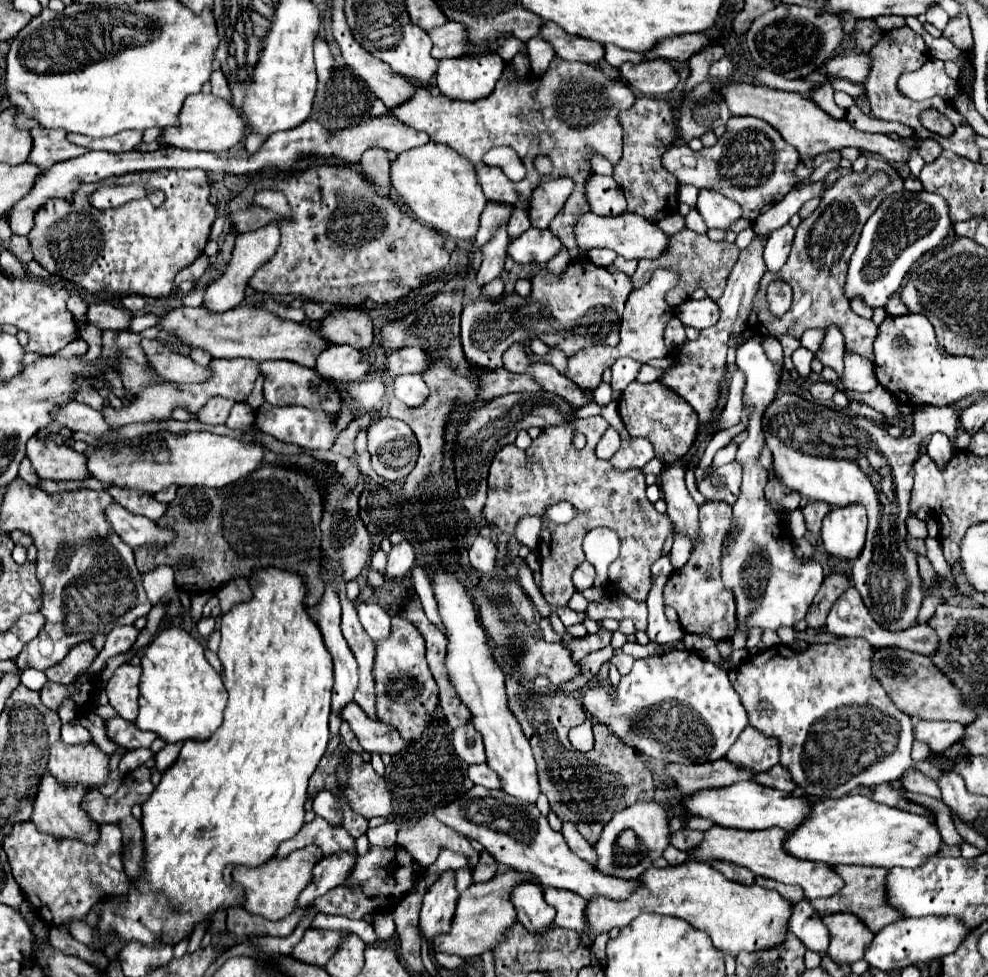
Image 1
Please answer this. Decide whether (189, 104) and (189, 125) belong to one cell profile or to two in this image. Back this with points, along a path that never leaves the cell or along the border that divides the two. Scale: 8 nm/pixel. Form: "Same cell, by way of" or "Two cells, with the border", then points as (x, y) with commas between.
Same cell, by way of (195, 112)

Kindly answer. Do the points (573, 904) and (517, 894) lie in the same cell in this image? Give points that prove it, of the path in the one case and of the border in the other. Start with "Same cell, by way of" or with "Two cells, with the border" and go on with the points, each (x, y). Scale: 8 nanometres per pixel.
Two cells, with the border (543, 888), (544, 899), (546, 900), (546, 903), (548, 903), (548, 905), (551, 905), (557, 911), (556, 918), (554, 919), (555, 926)

